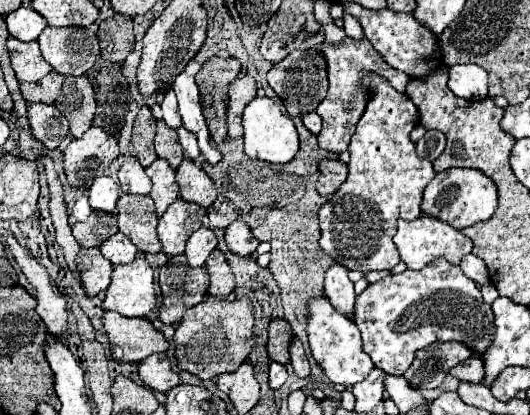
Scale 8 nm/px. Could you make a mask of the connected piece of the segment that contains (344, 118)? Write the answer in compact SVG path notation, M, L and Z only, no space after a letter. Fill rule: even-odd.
M347 38L339 46L323 44L321 52L327 58L329 92L327 92L325 100L317 106L317 114L321 114L321 118L323 118L323 130L319 132L317 138L319 138L319 146L323 150L341 154L349 146L349 138L355 132L355 122L359 120L359 114L363 114L363 106L367 102L367 98L363 98L363 94L359 94L359 90L355 90L355 82L359 82L359 78L365 72L377 72L377 74L383 74L383 78L387 78L391 82L391 86L395 86L399 92L405 92L409 76L399 72L399 70L395 70L395 68L391 68L367 40L351 40L351 38Z

